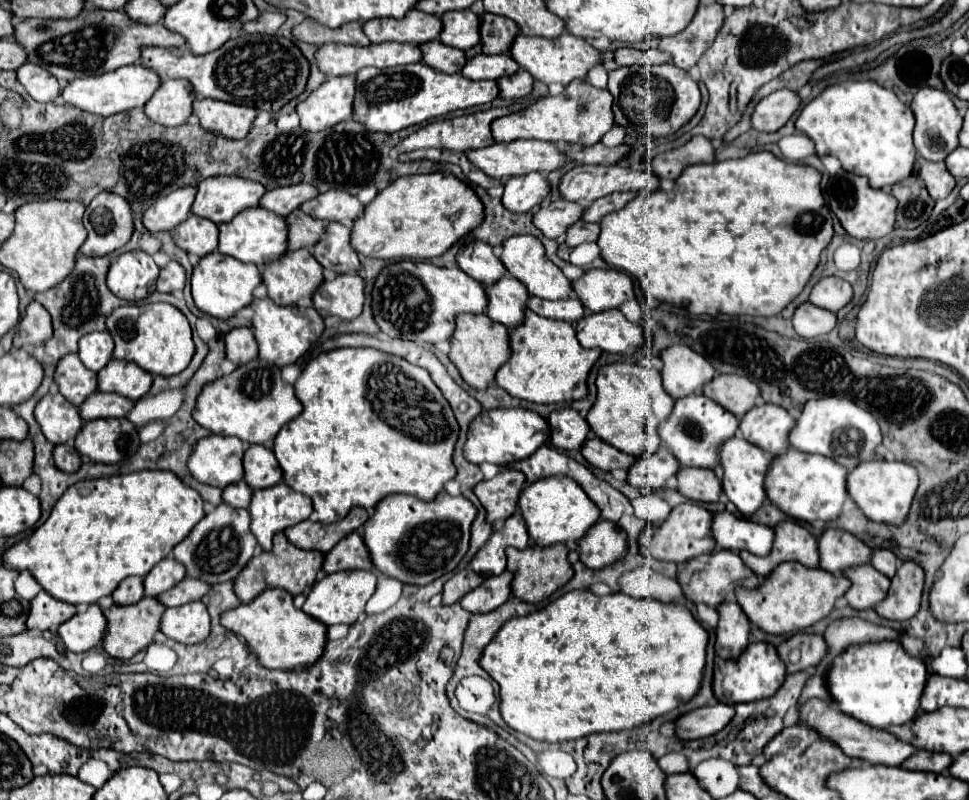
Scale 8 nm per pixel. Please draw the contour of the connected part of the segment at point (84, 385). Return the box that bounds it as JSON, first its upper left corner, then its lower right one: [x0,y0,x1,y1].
[53,354,97,406]

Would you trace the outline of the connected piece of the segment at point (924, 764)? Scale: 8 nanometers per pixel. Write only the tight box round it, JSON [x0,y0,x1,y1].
[901,750,953,772]

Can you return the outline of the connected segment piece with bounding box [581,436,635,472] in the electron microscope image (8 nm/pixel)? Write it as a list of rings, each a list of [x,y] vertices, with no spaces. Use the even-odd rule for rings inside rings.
[[[591,436],[591,438],[585,440],[585,444],[581,446],[581,454],[585,456],[585,460],[589,464],[593,464],[595,468],[601,468],[605,472],[609,472],[613,468],[629,470],[629,466],[635,462],[633,456],[615,450],[611,444],[603,442],[597,436]]]

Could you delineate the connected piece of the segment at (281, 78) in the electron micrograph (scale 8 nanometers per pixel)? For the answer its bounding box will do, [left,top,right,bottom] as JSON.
[143,34,309,112]

